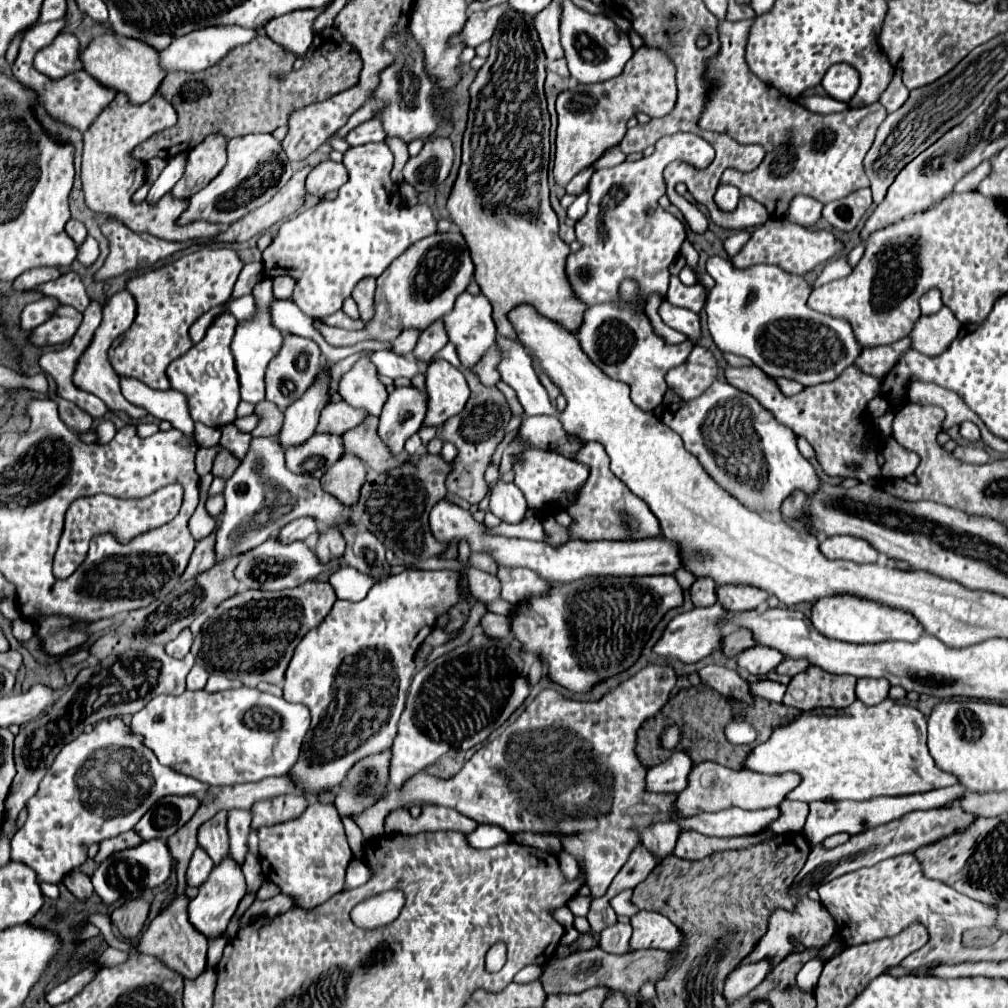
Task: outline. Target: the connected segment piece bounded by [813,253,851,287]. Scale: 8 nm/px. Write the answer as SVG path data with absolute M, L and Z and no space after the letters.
M839 255L835 259L829 259L821 271L821 275L817 277L815 285L813 287L821 287L823 283L829 283L829 281L835 281L835 279L841 279L841 277L847 277L851 273L851 265L847 263L847 255Z

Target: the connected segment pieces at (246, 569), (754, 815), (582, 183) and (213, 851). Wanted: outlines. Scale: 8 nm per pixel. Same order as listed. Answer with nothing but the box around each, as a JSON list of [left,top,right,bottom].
[[235,537,339,591],[683,807,779,837],[565,167,593,195],[199,811,229,865]]

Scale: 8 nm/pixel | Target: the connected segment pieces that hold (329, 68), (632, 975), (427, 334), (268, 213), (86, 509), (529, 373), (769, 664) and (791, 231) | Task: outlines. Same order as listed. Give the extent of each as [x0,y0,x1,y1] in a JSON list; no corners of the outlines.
[[133,27,363,161],[541,947,671,997],[413,319,449,361],[237,167,311,241],[53,485,183,579],[495,337,557,415],[737,645,785,675],[731,219,843,275]]

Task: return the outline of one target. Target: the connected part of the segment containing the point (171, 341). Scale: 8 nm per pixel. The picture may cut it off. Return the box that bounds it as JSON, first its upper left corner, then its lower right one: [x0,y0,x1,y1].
[109,249,243,389]

